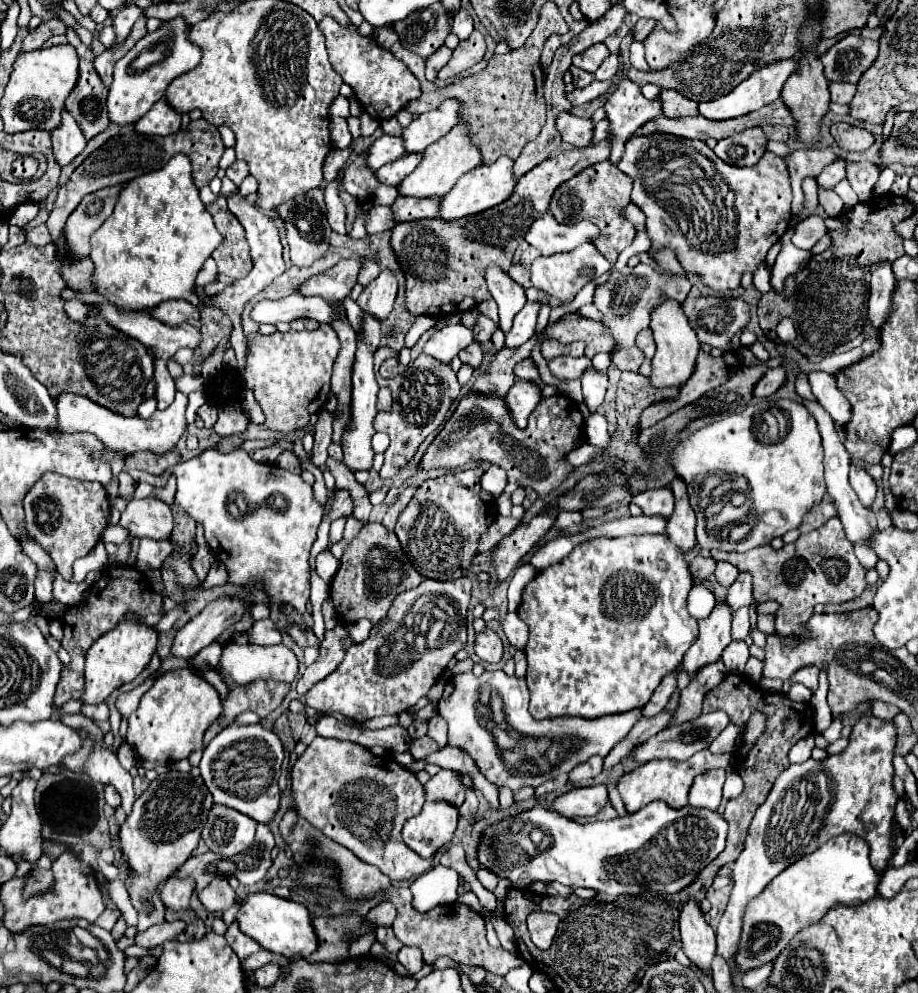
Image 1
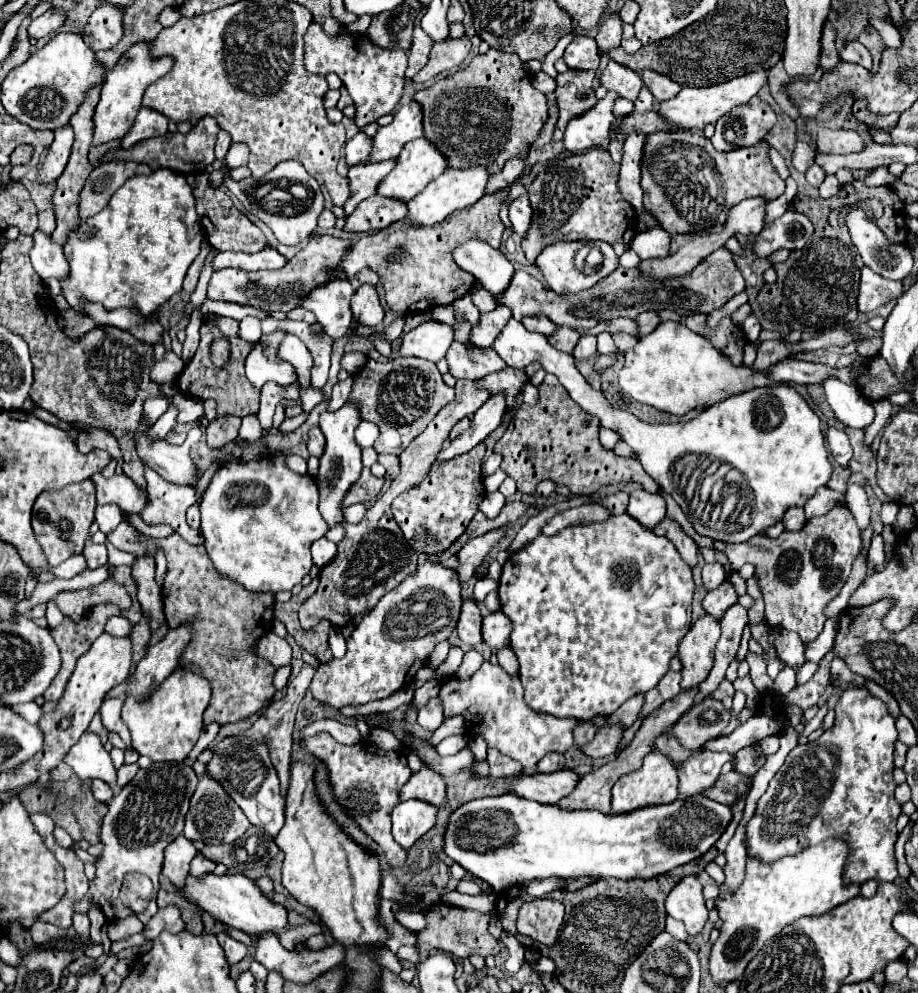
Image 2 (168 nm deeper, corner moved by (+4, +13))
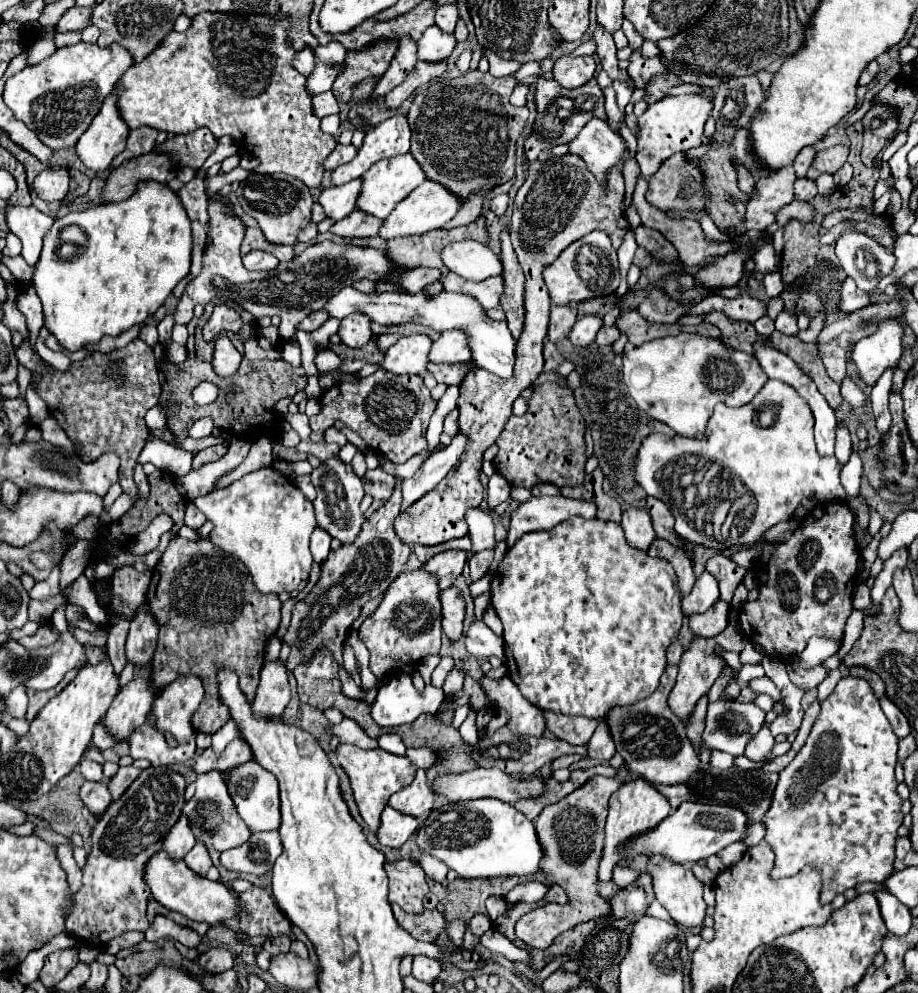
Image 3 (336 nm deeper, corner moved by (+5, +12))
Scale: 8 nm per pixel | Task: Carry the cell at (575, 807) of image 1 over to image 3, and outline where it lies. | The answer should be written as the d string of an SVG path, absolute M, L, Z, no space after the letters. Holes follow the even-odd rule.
M472 769L460 775L440 775L434 781L434 791L444 795L448 801L460 801L460 799L482 799L482 797L494 797L500 801L506 801L510 805L526 799L526 797L540 797L542 789L546 789L546 777L538 775L532 779L516 779L508 773L502 773L502 769Z

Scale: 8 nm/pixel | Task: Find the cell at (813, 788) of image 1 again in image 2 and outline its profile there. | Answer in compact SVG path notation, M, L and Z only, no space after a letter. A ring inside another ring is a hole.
M849 686L835 706L835 724L815 742L793 748L769 782L767 792L759 798L755 816L747 824L747 854L763 862L773 862L783 856L799 854L803 848L821 844L827 838L839 838L849 848L843 866L843 884L863 884L867 880L895 882L895 842L899 836L895 822L901 814L901 804L893 798L893 790L897 788L893 780L895 742L895 720L887 712L887 706L867 690Z

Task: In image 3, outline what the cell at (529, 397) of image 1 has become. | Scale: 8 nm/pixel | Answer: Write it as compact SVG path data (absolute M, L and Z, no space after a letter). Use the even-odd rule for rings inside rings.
M458 433L446 449L434 451L428 457L428 461L418 469L418 473L404 481L404 485L402 485L402 491L404 491L402 511L406 507L410 507L414 501L418 501L422 495L426 495L428 491L432 491L448 475L448 471L458 463L460 455L466 451L468 443L470 441L466 439L466 435Z

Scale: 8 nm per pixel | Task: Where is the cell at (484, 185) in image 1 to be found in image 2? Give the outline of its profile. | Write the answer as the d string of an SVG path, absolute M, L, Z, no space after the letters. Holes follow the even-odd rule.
M483 166L465 168L465 170L445 170L441 176L431 180L431 184L427 184L413 200L407 202L407 218L411 222L415 222L417 226L439 224L455 210L463 210L463 208L475 204L485 194L487 178L489 178L489 174Z

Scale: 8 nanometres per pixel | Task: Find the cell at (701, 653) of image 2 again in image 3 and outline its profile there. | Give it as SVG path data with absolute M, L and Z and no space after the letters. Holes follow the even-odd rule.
M694 637L690 647L684 651L682 655L682 661L680 661L680 667L678 667L678 677L676 677L676 685L668 697L668 705L672 707L672 711L682 719L686 721L686 717L692 713L696 701L706 695L712 687L712 683L716 681L716 677L720 675L722 667L726 665L726 661L716 655L716 639L714 637Z

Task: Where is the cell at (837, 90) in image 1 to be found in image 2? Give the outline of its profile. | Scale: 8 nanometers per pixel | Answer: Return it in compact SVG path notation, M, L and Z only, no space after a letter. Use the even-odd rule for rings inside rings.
M825 20L821 36L821 58L819 58L819 66L823 68L823 72L829 72L837 62L837 50L835 50L835 28L829 20Z

